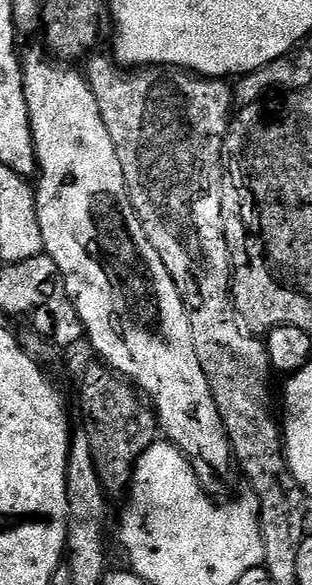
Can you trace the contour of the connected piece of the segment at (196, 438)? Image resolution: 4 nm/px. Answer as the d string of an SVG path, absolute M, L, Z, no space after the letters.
M40 52L24 55L21 63L25 102L29 106L35 143L39 180L35 204L39 207L43 252L53 258L63 291L77 310L86 343L91 343L92 350L99 355L96 357L146 397L162 435L164 432L167 435L164 437L187 457L204 492L212 498L226 497L223 495L231 479L237 476L237 465L209 378L205 378L205 370L201 370L201 362L197 362L197 350L193 350L193 330L181 294L169 270L165 270L161 254L157 254L153 242L145 238L141 218L137 218L137 210L129 198L125 174L121 174L121 162L117 162L113 138L109 138L109 130L105 130L97 98L87 85L86 75Z

